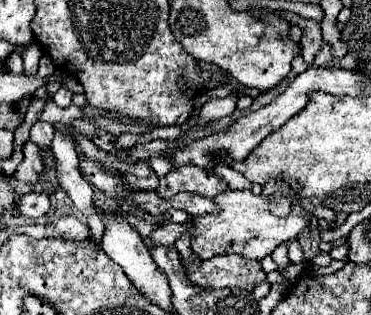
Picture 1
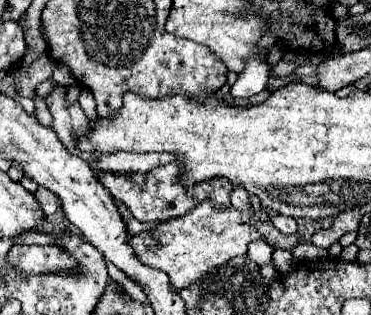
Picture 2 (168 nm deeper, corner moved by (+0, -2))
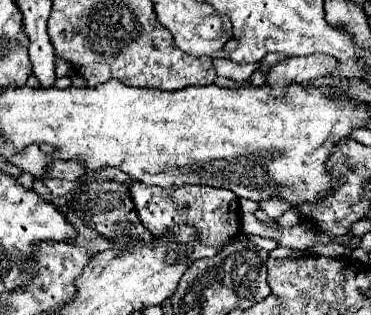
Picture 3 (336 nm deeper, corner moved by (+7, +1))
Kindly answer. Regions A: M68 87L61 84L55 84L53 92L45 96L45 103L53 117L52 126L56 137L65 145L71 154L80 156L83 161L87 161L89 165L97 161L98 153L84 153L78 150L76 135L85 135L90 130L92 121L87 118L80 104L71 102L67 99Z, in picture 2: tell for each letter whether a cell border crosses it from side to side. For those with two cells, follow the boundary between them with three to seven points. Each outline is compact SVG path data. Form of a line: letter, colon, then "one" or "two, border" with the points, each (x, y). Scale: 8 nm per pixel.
A: one

